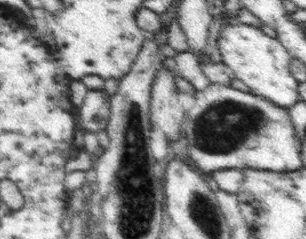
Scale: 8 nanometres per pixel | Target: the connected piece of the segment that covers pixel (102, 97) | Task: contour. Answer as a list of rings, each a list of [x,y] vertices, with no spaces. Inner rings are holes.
[[[90,90],[83,105],[74,113],[75,124],[78,130],[84,132],[99,132],[107,126],[109,121],[109,108],[111,108],[111,95],[103,90]]]

